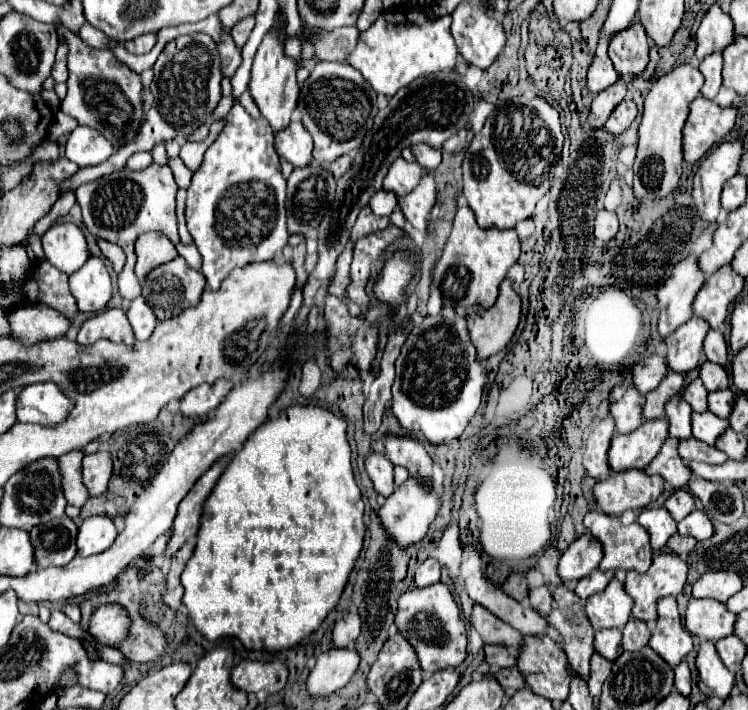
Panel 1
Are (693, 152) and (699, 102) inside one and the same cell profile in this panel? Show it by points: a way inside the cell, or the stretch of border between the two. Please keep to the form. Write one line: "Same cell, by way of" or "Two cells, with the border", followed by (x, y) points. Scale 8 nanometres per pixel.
Same cell, by way of (708, 125)

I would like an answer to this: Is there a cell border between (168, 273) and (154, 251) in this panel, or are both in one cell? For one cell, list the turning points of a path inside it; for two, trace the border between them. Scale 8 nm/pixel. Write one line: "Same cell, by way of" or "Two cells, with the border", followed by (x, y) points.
Two cells, with the border (143, 284), (149, 272), (153, 271), (153, 268), (169, 263), (172, 259), (176, 259), (179, 256)

